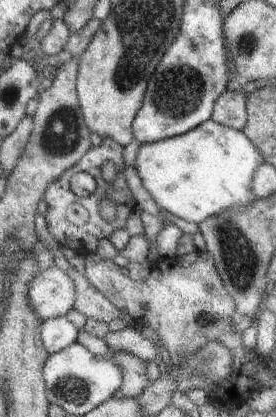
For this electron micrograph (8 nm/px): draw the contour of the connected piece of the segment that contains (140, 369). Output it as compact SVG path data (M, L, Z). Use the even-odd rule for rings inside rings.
M116 351L112 358L124 374L124 383L117 391L116 396L121 398L141 396L150 384L146 374L146 361L142 360L141 357L130 354L130 352L121 351Z

